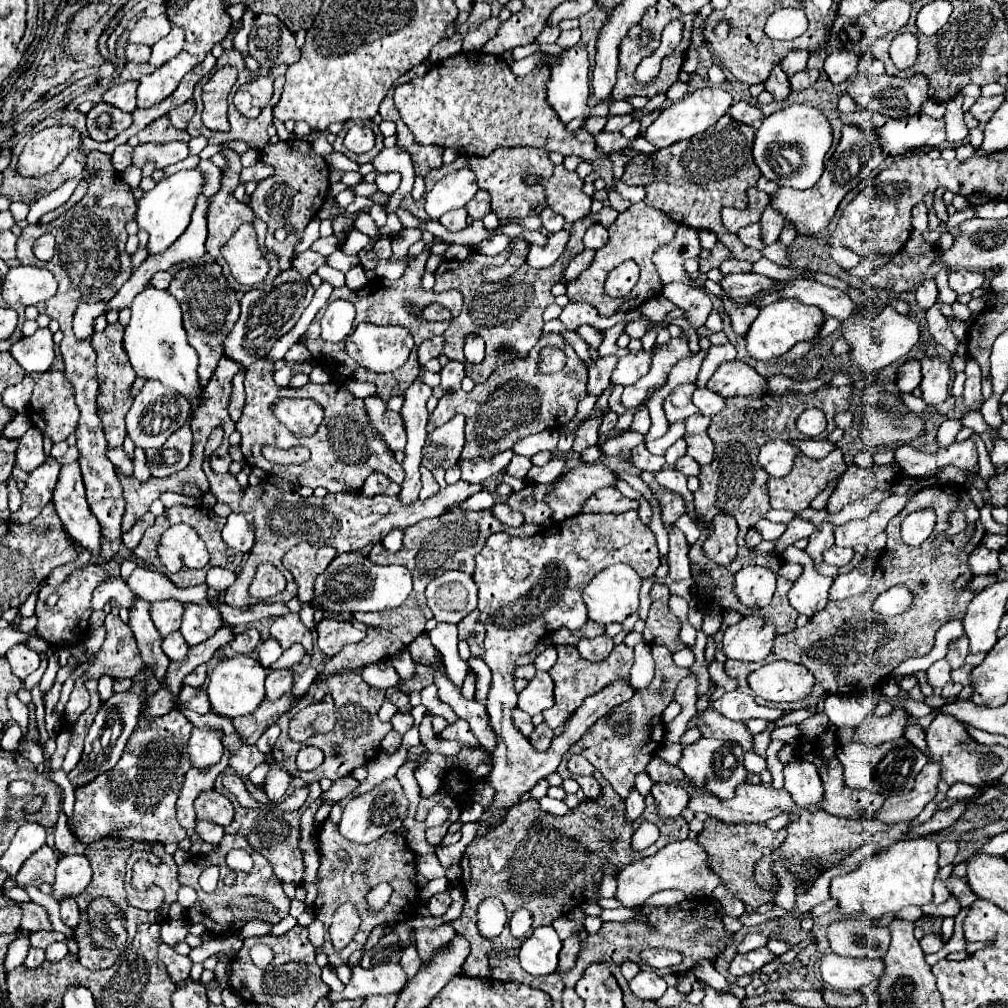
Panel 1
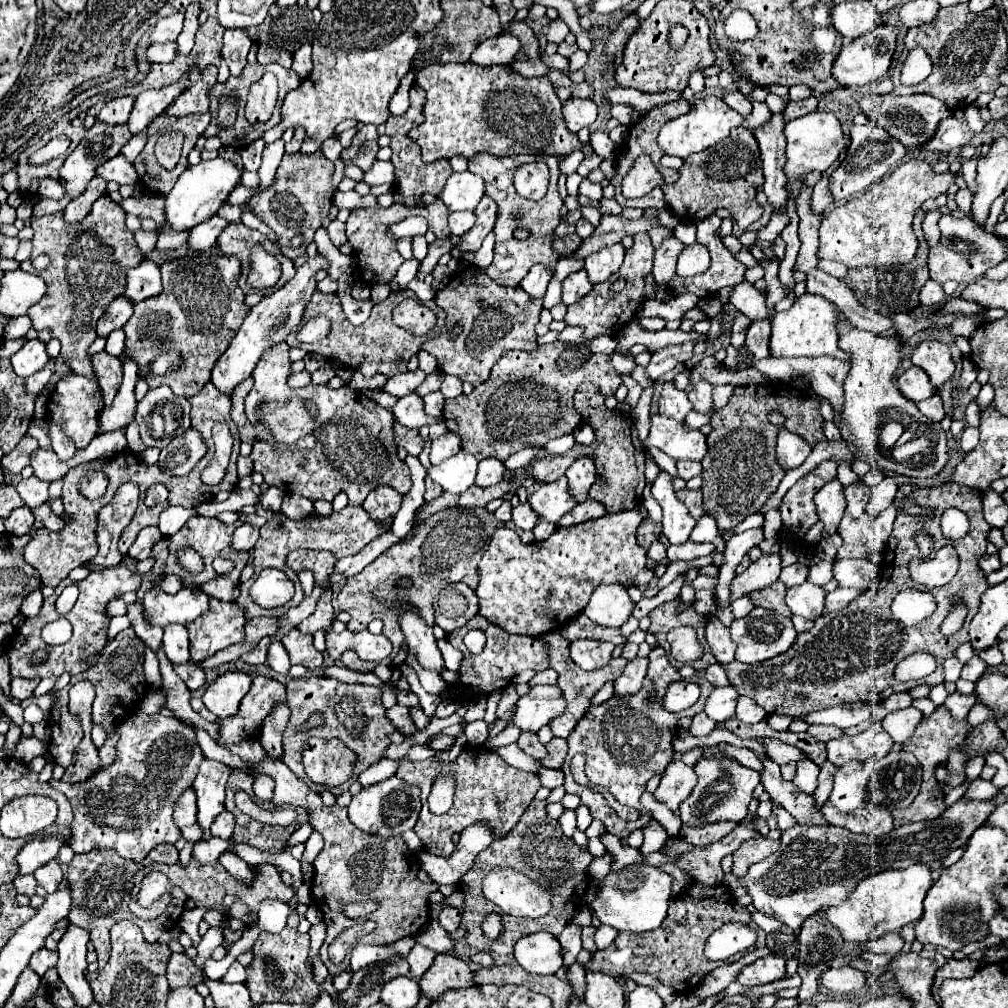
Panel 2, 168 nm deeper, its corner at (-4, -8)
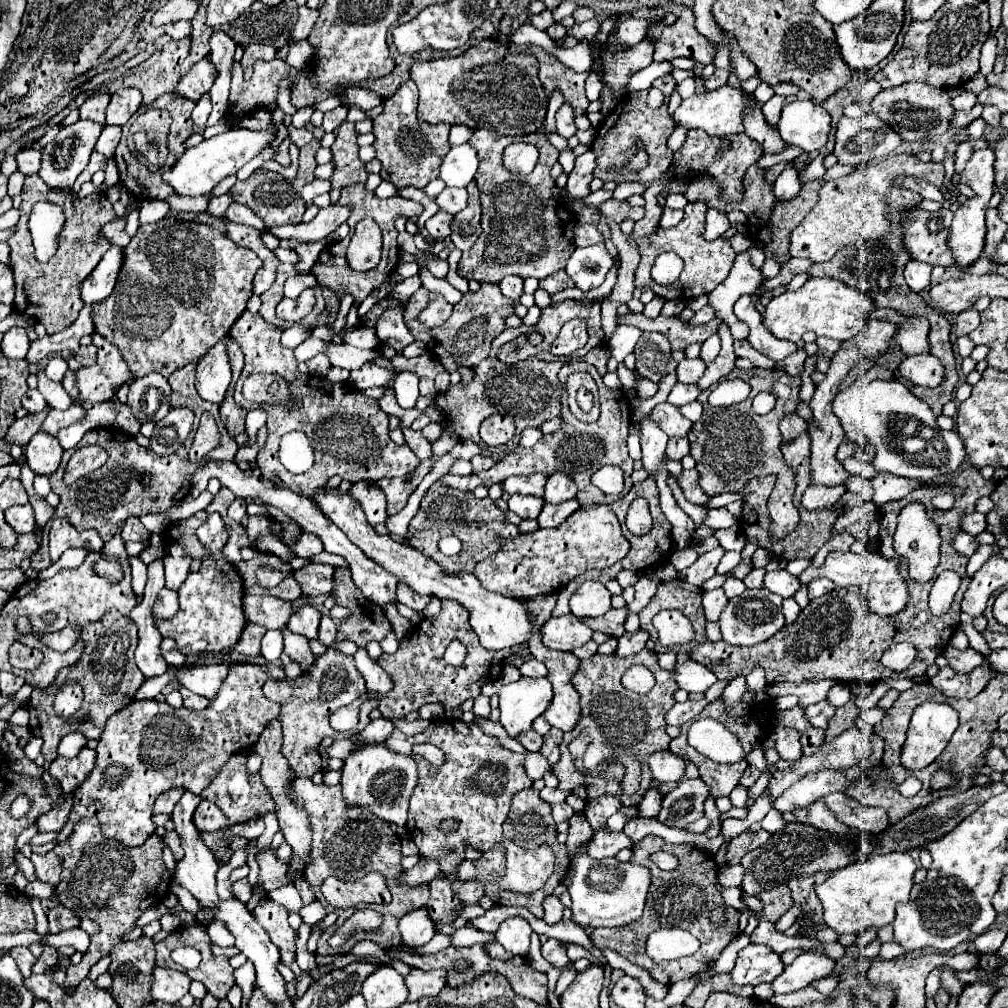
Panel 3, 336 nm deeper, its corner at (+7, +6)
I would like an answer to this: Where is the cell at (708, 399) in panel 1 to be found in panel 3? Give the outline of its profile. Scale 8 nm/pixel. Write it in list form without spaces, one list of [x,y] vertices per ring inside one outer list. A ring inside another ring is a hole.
[[[686,358],[676,368],[678,382],[682,382],[682,384],[696,384],[702,378],[704,370],[706,370],[706,362],[702,358],[696,358],[696,360]]]

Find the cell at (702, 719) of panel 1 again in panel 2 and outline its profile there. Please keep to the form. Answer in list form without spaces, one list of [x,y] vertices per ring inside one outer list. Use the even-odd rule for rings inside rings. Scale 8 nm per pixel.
[[[763,756],[761,758],[765,772],[761,772],[761,784],[765,786],[765,792],[771,796],[773,802],[783,806],[797,824],[811,824],[811,826],[825,826],[825,818],[821,810],[815,806],[815,798],[811,794],[803,794],[793,782],[785,782],[781,778],[779,766]]]

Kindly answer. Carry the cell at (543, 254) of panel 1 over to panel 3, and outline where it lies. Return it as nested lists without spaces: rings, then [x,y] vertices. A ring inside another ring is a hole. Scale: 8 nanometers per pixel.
[[[506,276],[500,282],[500,290],[502,290],[504,296],[518,300],[522,296],[522,292],[524,292],[524,278],[520,278],[520,276]]]

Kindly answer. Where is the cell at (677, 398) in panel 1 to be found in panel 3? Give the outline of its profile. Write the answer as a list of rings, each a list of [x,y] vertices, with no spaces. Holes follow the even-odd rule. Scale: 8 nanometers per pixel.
[[[644,332],[634,348],[634,354],[636,372],[652,380],[654,384],[658,384],[664,374],[676,370],[676,362],[670,354],[670,344],[660,332]]]

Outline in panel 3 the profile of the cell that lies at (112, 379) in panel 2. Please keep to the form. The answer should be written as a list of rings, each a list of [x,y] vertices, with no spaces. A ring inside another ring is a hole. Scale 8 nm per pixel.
[[[90,344],[90,346],[80,346],[80,350],[68,360],[70,364],[70,370],[76,370],[80,366],[90,366],[96,362],[96,346]]]

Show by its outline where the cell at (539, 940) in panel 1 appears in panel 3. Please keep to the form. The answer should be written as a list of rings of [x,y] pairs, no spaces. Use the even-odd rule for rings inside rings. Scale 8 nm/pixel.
[[[508,918],[496,930],[496,940],[514,956],[528,956],[532,928],[524,918]]]

